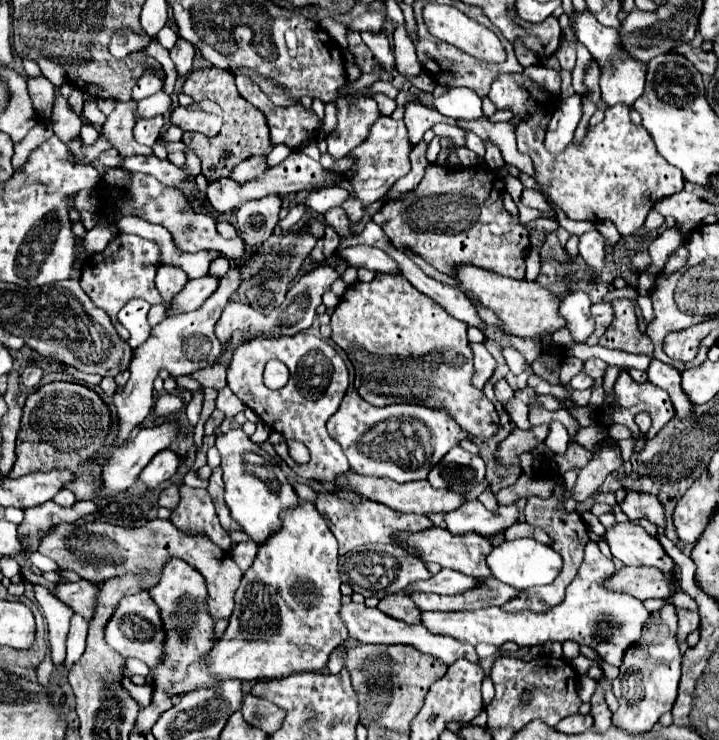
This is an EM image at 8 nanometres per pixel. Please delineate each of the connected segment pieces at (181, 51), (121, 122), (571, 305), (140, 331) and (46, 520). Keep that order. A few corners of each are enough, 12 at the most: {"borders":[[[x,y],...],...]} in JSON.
{"borders":[[[178,40],[170,50],[170,58],[178,76],[192,70],[194,46]],[[116,102],[102,136],[120,156],[154,154],[134,140],[136,102]],[[570,292],[560,316],[576,342],[594,330],[590,296]],[[132,300],[118,314],[132,348],[150,336],[148,302]],[[46,502],[24,508],[18,540],[24,560],[40,532],[56,522],[78,522],[98,512],[96,502],[70,508]]]}

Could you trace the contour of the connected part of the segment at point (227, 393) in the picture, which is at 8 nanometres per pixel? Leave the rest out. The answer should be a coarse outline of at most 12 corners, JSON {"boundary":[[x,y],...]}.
{"boundary":[[228,388],[218,390],[216,410],[226,418],[236,416],[246,406]]}

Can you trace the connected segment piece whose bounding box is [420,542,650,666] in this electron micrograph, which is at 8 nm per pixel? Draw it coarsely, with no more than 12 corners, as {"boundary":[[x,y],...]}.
{"boundary":[[596,542],[542,614],[422,612],[432,634],[472,646],[572,640],[618,666],[650,612],[602,588],[616,568]]}

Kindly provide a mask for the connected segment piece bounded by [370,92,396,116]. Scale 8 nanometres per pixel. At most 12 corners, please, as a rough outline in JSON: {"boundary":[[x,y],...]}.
{"boundary":[[370,92],[378,102],[382,116],[390,116],[396,110],[396,102],[384,94]]}

